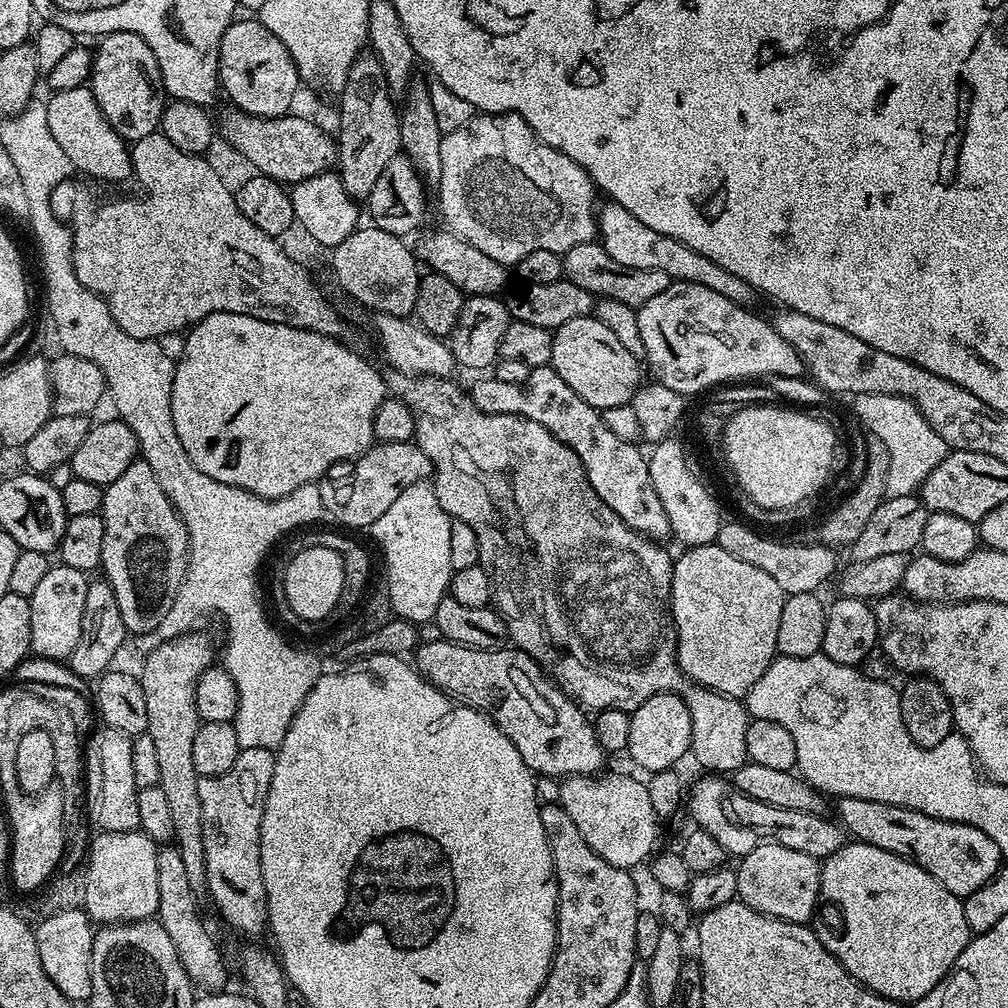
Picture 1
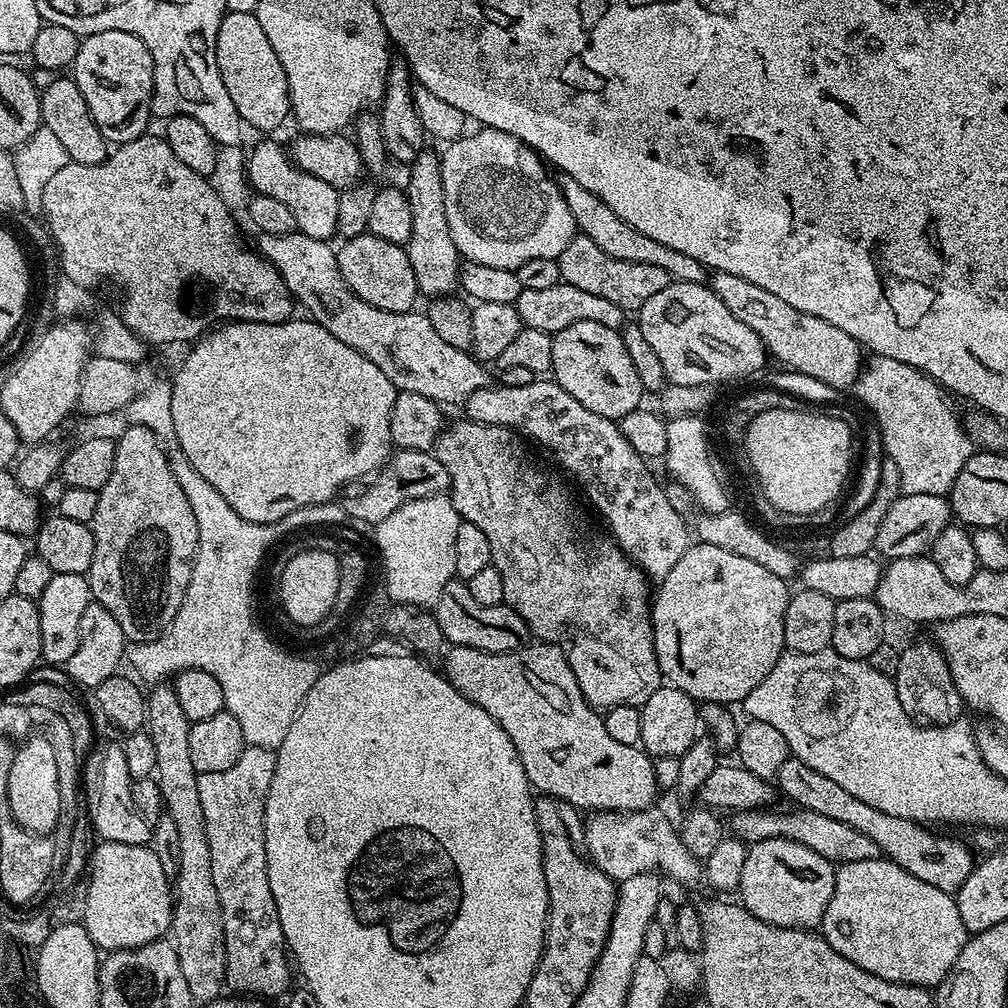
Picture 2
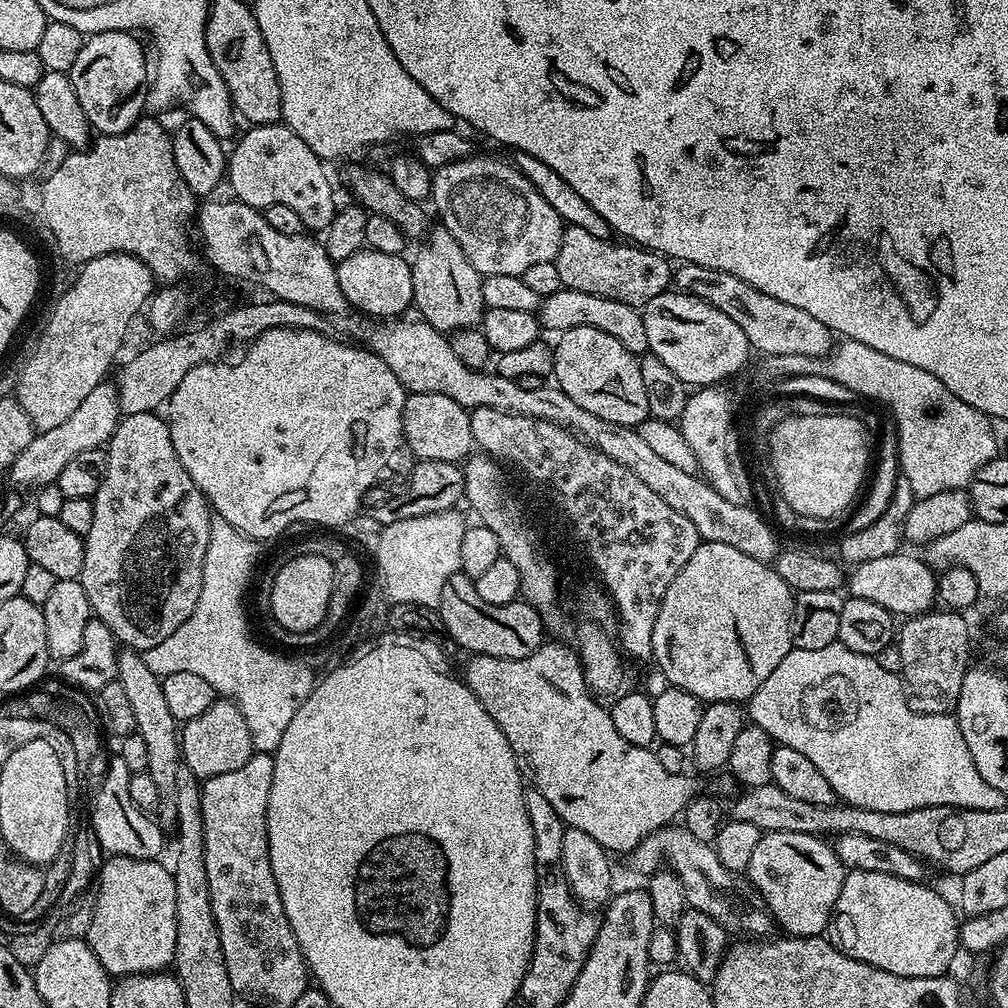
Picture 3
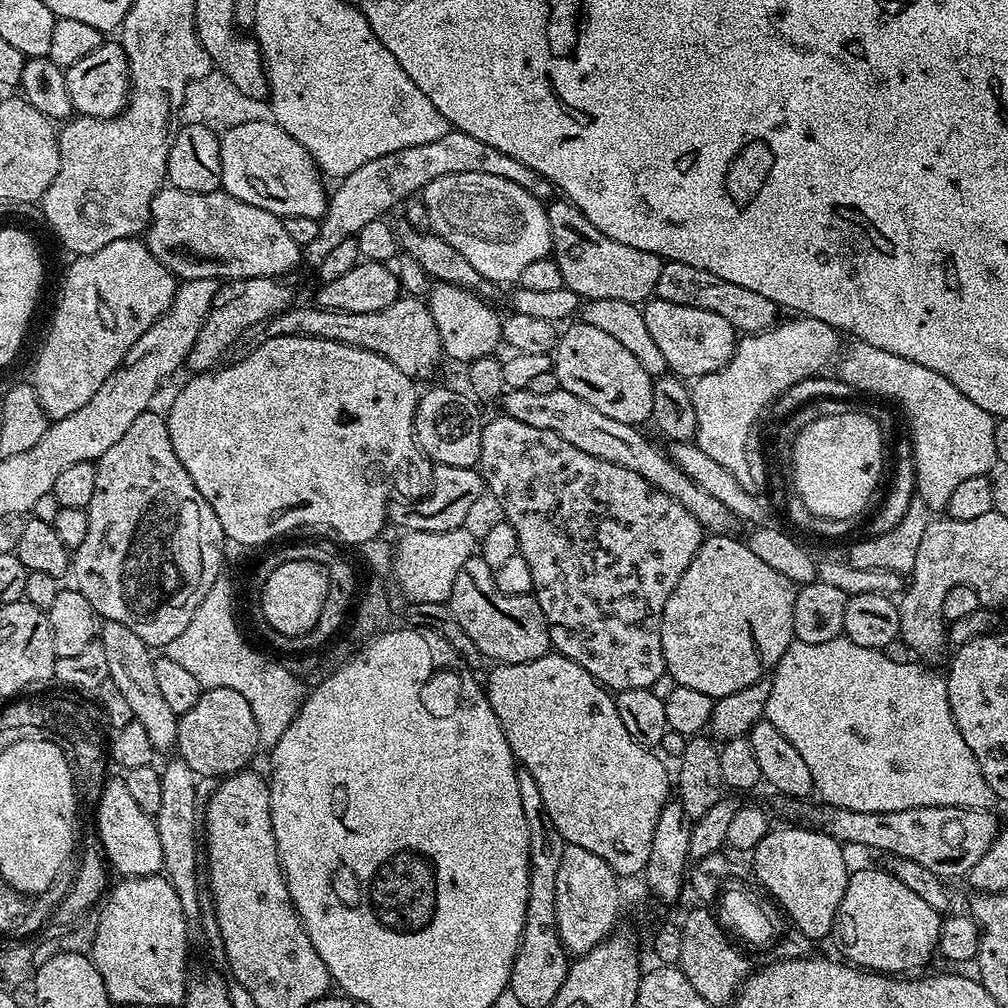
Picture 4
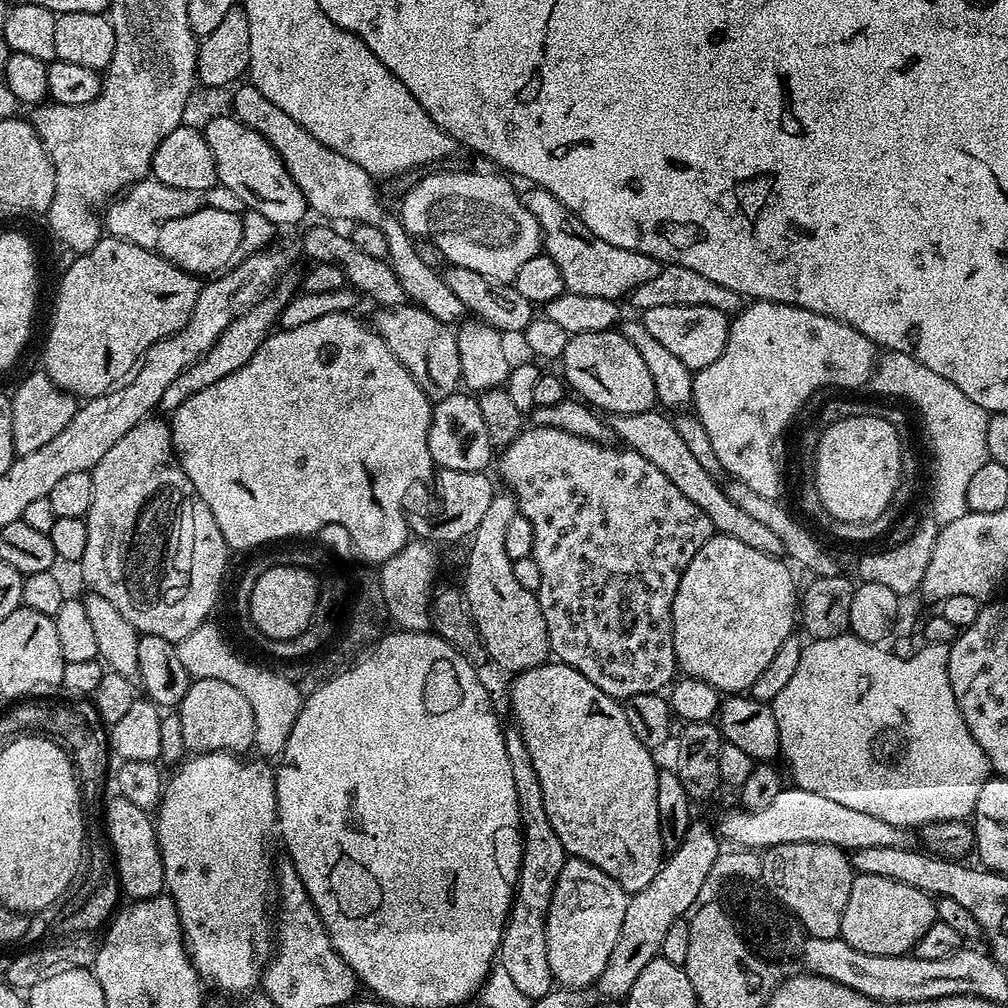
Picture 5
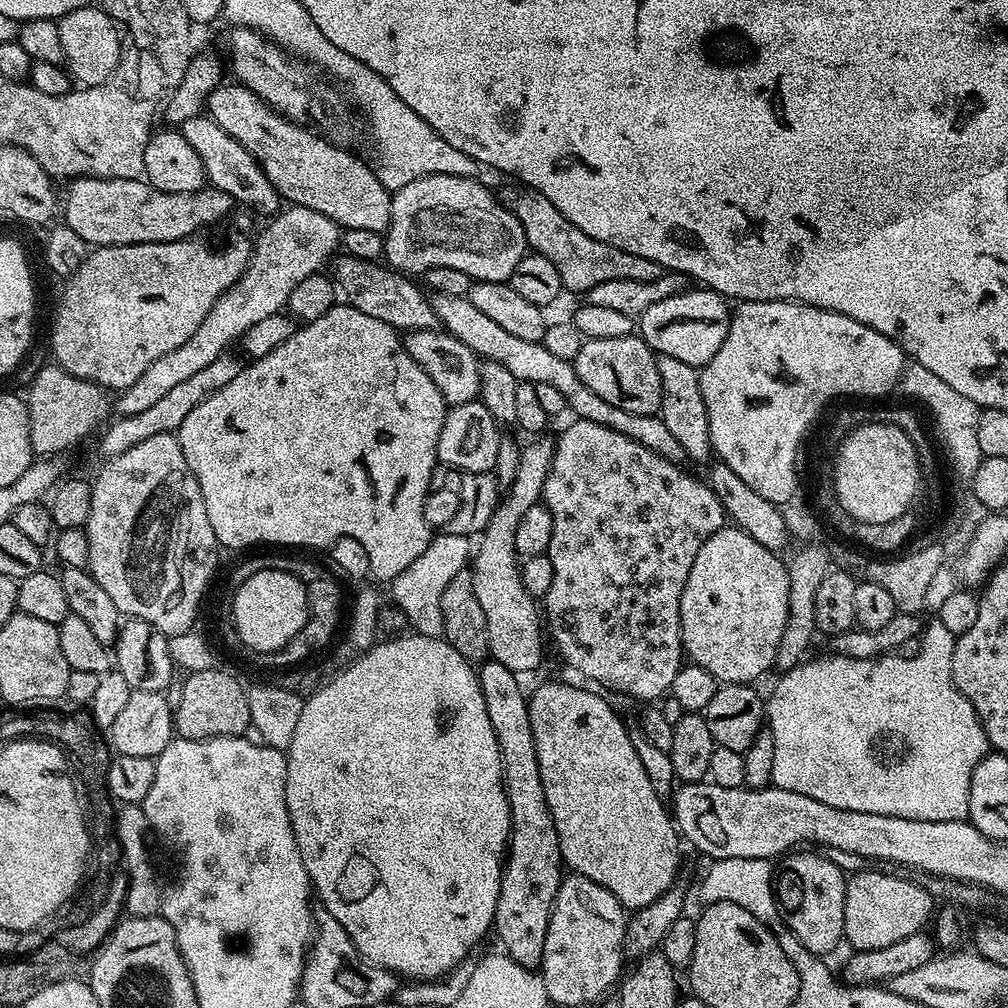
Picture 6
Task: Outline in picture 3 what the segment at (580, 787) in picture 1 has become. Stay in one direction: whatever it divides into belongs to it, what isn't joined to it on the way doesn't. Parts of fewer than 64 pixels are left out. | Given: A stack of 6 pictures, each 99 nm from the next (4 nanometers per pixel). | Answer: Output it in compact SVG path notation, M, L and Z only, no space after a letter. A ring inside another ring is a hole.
M669 826L652 832L646 839L641 840L630 854L630 860L633 868L642 873L642 876L652 875L666 863L667 867L678 874L688 907L714 918L726 934L758 938L772 938L777 935L776 922L749 881L726 870L718 859L715 847L707 841L694 838L682 826Z

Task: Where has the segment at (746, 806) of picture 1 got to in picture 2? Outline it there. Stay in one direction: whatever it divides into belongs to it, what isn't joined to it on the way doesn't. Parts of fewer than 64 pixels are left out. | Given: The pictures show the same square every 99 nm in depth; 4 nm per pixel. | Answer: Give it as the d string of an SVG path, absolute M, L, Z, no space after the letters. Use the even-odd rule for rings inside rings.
M796 808L792 812L784 812L781 816L771 816L768 810L735 813L730 820L730 832L737 840L743 840L751 846L758 842L766 842L774 838L782 838L790 842L798 842L802 846L814 850L814 854L822 854L833 866L859 860L879 860L882 853L877 843L868 835L837 822L834 818L826 818L822 814L814 814L814 810Z

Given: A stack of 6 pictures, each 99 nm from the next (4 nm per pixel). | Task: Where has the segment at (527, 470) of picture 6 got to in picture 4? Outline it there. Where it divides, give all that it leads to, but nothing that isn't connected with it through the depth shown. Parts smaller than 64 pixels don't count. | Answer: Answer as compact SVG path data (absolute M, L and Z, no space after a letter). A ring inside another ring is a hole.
M479 554L467 558L458 570L447 605L452 609L458 626L466 630L474 646L478 646L489 661L501 664L530 662L550 651L548 623L535 595L502 594L502 590L498 590L495 571Z

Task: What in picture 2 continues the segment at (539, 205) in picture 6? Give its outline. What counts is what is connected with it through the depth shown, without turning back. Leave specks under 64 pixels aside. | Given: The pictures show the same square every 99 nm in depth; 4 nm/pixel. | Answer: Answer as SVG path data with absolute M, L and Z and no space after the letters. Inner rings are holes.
M579 234L572 239L570 246L566 246L566 250L562 250L558 259L563 283L578 286L578 290L587 290L597 298L607 298L626 314L639 313L640 308L654 298L654 294L666 290L670 283L666 270L646 266L646 262L622 262L622 258L610 258L610 254L602 254L602 250L598 250L590 238Z

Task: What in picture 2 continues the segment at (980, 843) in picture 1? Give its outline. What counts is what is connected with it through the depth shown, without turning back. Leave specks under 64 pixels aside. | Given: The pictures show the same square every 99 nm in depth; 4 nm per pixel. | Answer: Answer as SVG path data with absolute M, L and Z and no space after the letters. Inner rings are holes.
M789 755L788 760L782 762L782 770L778 770L774 780L783 799L785 796L786 799L793 800L796 808L814 810L814 814L834 818L837 822L843 822L845 826L851 826L853 830L868 835L877 843L881 853L898 866L902 866L902 870L906 870L906 874L914 874L914 878L922 878L922 882L930 882L930 886L938 886L938 890L953 894L960 889L962 882L966 882L966 878L970 878L974 867L974 859L972 860L974 852L969 845L968 849L958 837L939 836L936 833L939 831L933 830L927 824L920 824L910 818L894 818L894 814L885 814L882 810L874 810L874 806L868 805L867 802L858 802L858 798L854 798L854 794L849 794L845 788L838 786L838 782L826 778L826 774L818 774L818 770L814 770L814 766L806 766L806 762L802 762L797 756Z

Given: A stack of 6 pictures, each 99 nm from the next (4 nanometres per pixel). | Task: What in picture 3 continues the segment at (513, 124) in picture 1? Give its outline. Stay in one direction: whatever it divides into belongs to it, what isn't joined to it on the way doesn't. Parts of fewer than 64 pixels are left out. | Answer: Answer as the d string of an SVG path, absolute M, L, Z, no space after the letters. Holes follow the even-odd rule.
M473 154L465 160L450 162L432 172L430 204L436 207L440 215L439 223L450 230L450 234L454 234L458 246L462 246L466 258L470 258L474 270L478 270L481 277L494 274L523 276L537 262L555 261L566 227L554 206L550 206L550 202L546 202L546 198L534 190L532 183L520 173L515 164L504 160L496 156Z

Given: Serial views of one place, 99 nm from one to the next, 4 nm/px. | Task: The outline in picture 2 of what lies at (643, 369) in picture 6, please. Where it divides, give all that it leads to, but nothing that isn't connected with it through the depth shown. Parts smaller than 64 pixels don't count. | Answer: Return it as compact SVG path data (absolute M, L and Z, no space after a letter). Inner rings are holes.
M574 322L574 326L566 326L566 330L555 333L552 341L554 342L554 362L552 363L551 375L556 383L562 386L562 390L566 390L566 394L574 394L574 398L578 398L578 402L582 402L582 406L586 406L586 410L594 410L594 414L602 414L602 418L619 422L623 416L630 414L630 410L641 407L643 400L640 399L645 399L646 393L634 362L630 362L630 354L626 354L623 335L617 329L602 326L602 322Z

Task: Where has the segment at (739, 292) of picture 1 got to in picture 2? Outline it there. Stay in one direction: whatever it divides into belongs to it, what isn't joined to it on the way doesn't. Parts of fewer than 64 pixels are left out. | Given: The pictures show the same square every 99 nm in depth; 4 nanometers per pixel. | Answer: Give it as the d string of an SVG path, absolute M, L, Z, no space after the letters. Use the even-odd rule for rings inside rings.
M561 175L558 183L562 198L566 198L566 206L570 206L570 214L574 214L579 235L590 238L590 242L594 242L594 246L598 246L602 254L610 254L610 258L622 258L622 262L646 262L646 266L658 266L661 270L666 270L668 279L672 282L681 280L703 284L709 279L709 269L705 268L702 262L698 262L698 258L690 258L671 246L662 246L662 242L654 242L654 238L646 238L646 234L622 222L622 218L618 218L618 214L614 214L614 210L610 210L610 206L606 206L602 198L590 194L590 190L574 182L574 178Z

